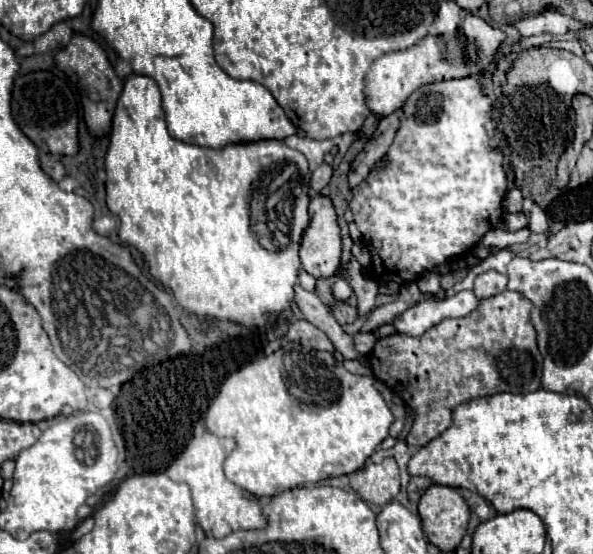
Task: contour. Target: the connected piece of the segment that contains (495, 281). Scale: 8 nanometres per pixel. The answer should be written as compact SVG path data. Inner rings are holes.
M487 271L483 275L477 275L473 293L477 295L477 299L487 299L487 297L493 297L493 295L505 291L505 289L507 289L507 277L497 271Z

